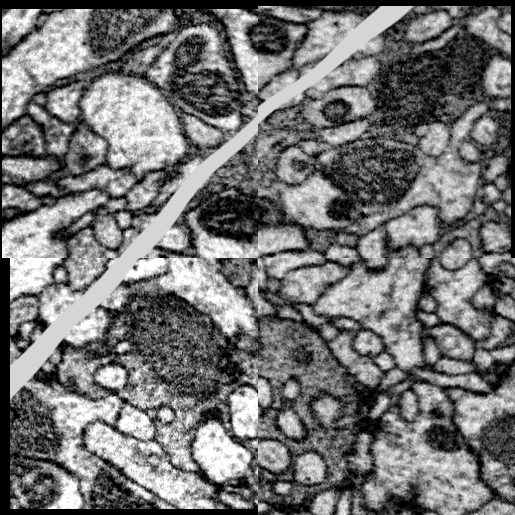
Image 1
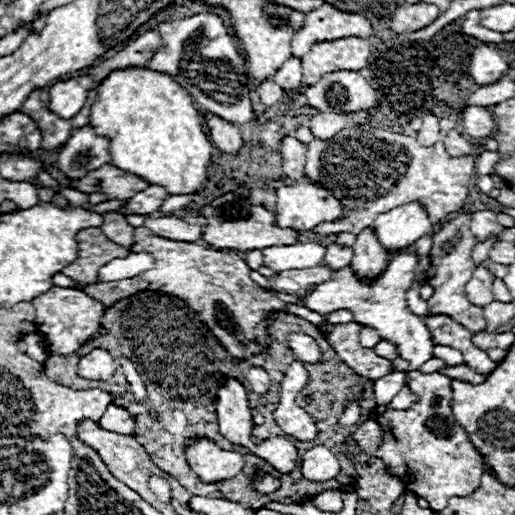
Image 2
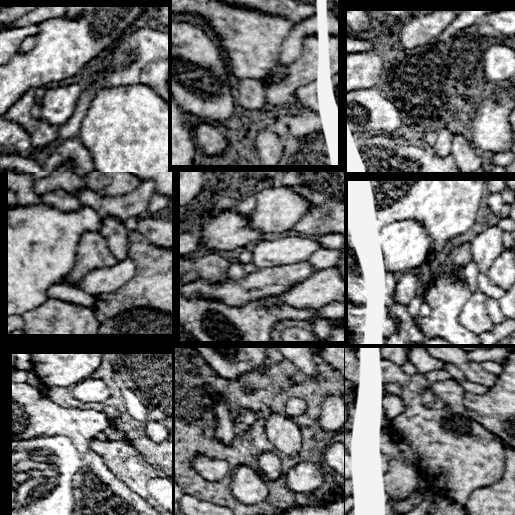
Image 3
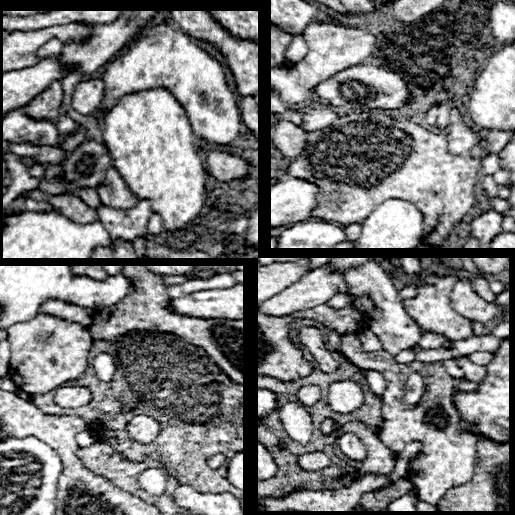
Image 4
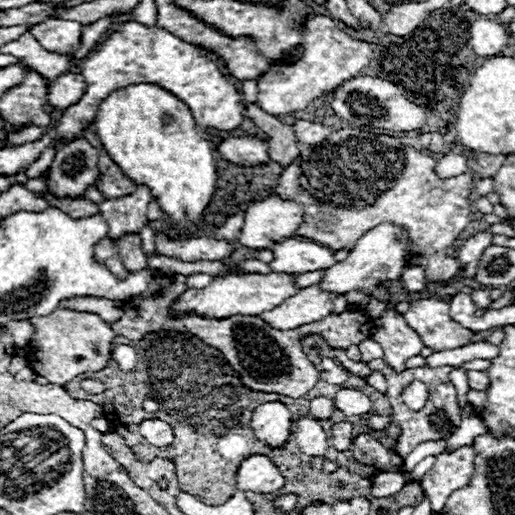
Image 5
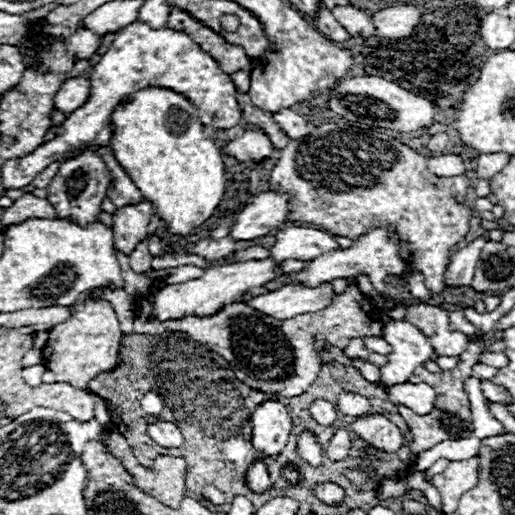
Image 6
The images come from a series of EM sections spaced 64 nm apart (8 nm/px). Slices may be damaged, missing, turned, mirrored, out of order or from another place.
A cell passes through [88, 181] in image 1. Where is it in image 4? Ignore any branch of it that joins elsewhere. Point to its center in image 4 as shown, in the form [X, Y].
[114, 192]

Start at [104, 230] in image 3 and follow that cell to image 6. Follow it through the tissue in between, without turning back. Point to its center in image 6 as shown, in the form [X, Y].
[140, 260]

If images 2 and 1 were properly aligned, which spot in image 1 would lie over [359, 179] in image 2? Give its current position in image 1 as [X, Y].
[364, 186]

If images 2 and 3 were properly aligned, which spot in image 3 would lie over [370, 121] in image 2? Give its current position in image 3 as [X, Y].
[383, 134]

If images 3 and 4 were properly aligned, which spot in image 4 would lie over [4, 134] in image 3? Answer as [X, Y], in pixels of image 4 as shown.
[33, 125]

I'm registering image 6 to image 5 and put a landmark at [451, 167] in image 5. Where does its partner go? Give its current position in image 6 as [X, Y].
[453, 162]

